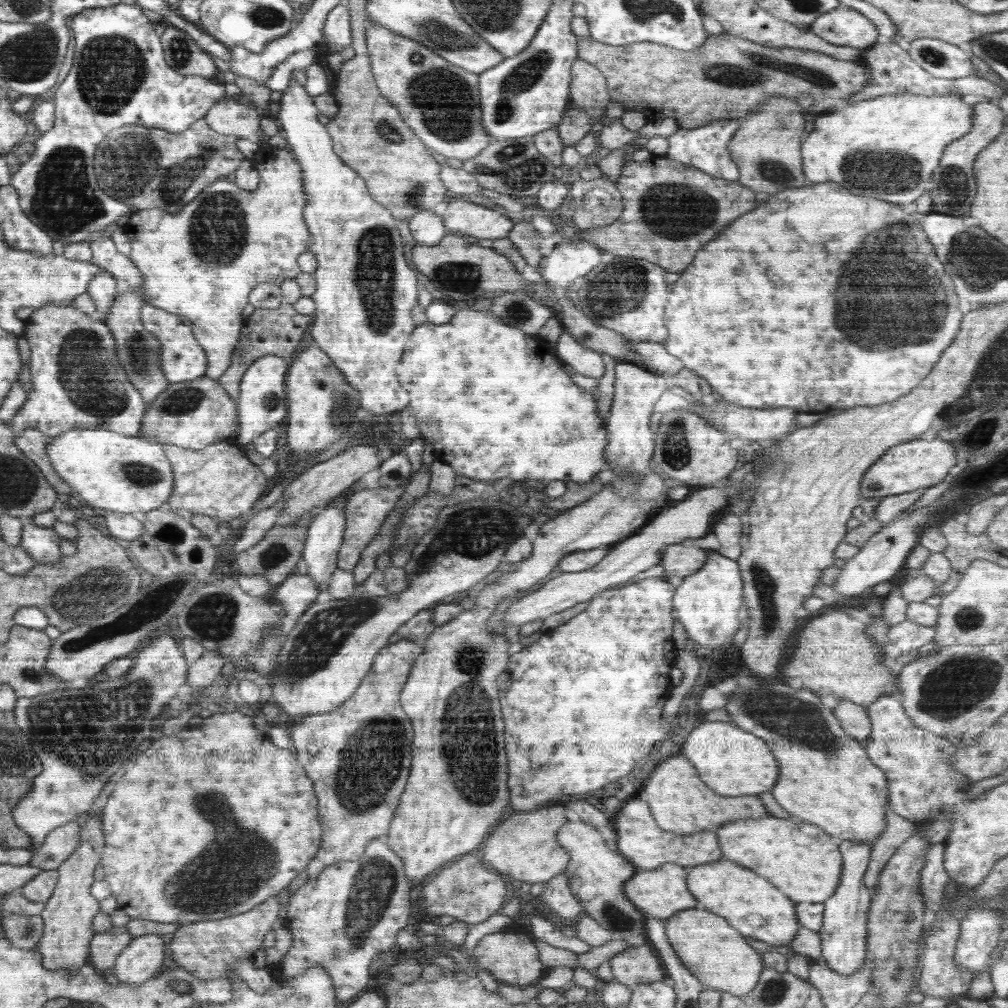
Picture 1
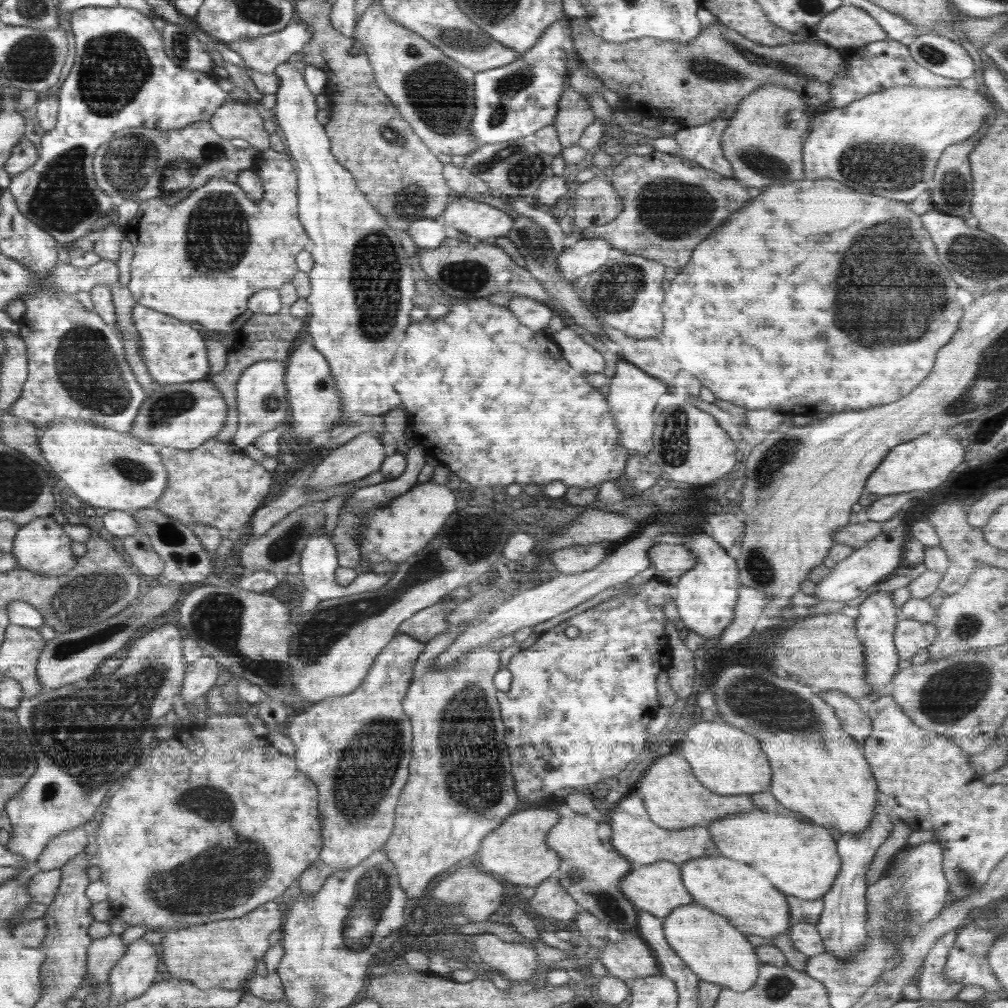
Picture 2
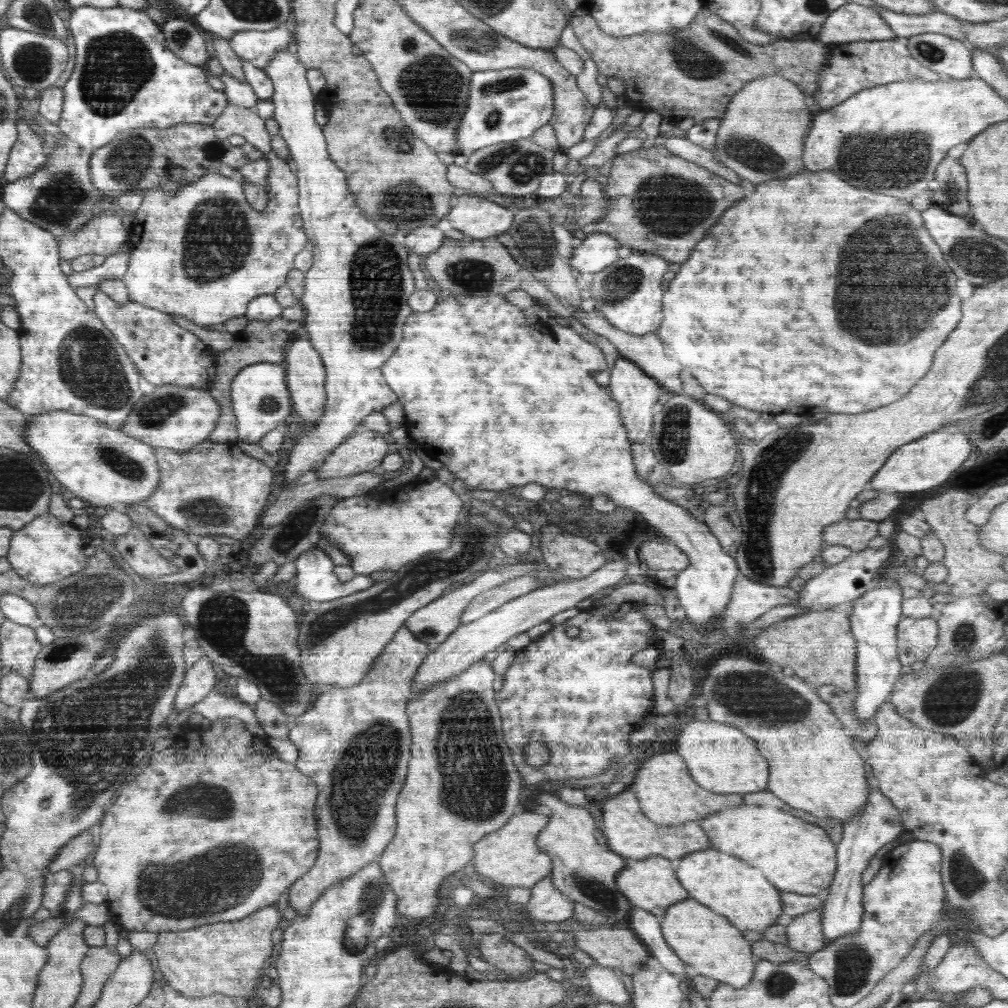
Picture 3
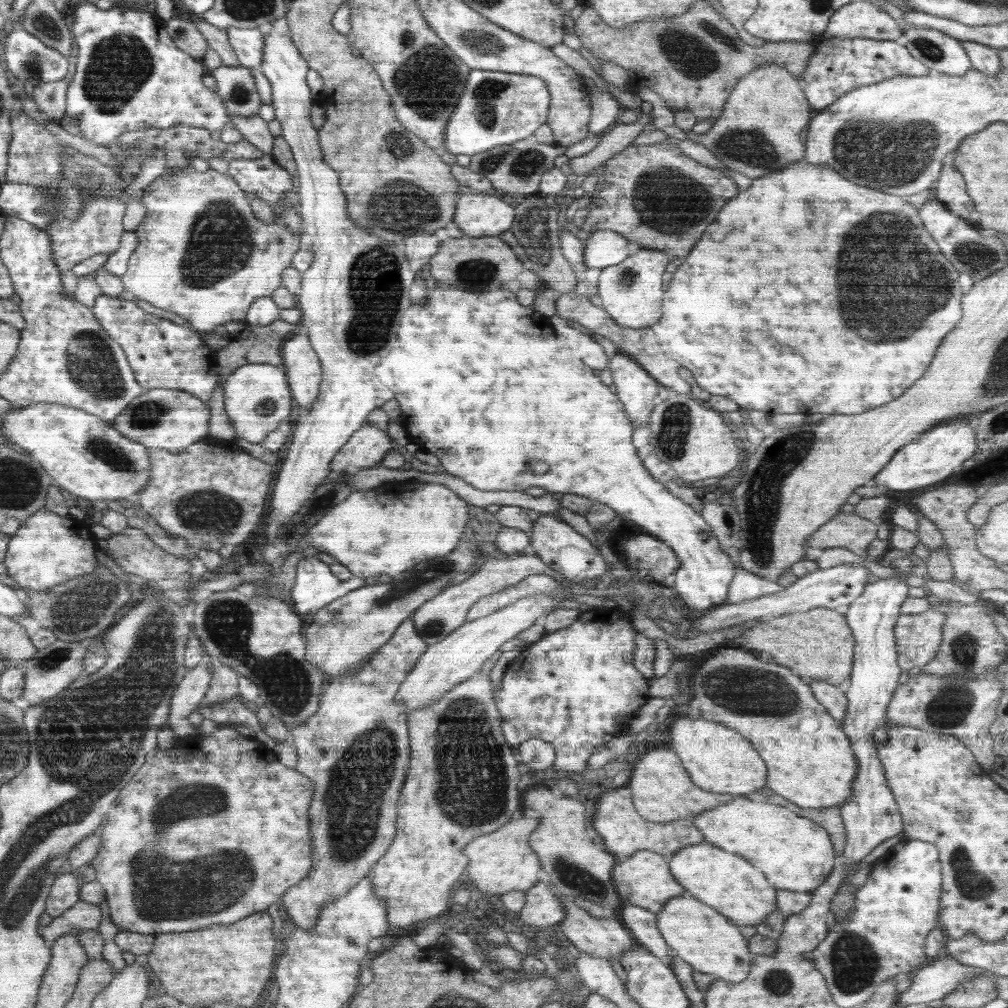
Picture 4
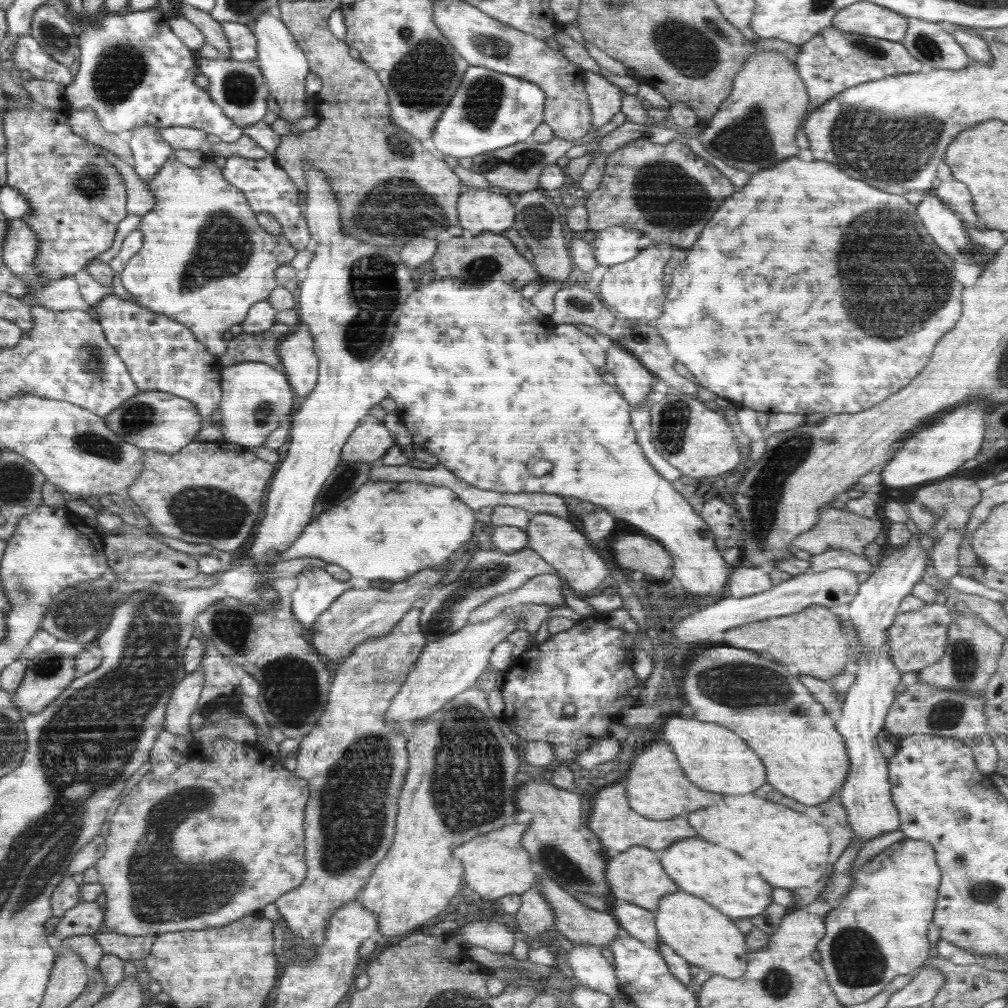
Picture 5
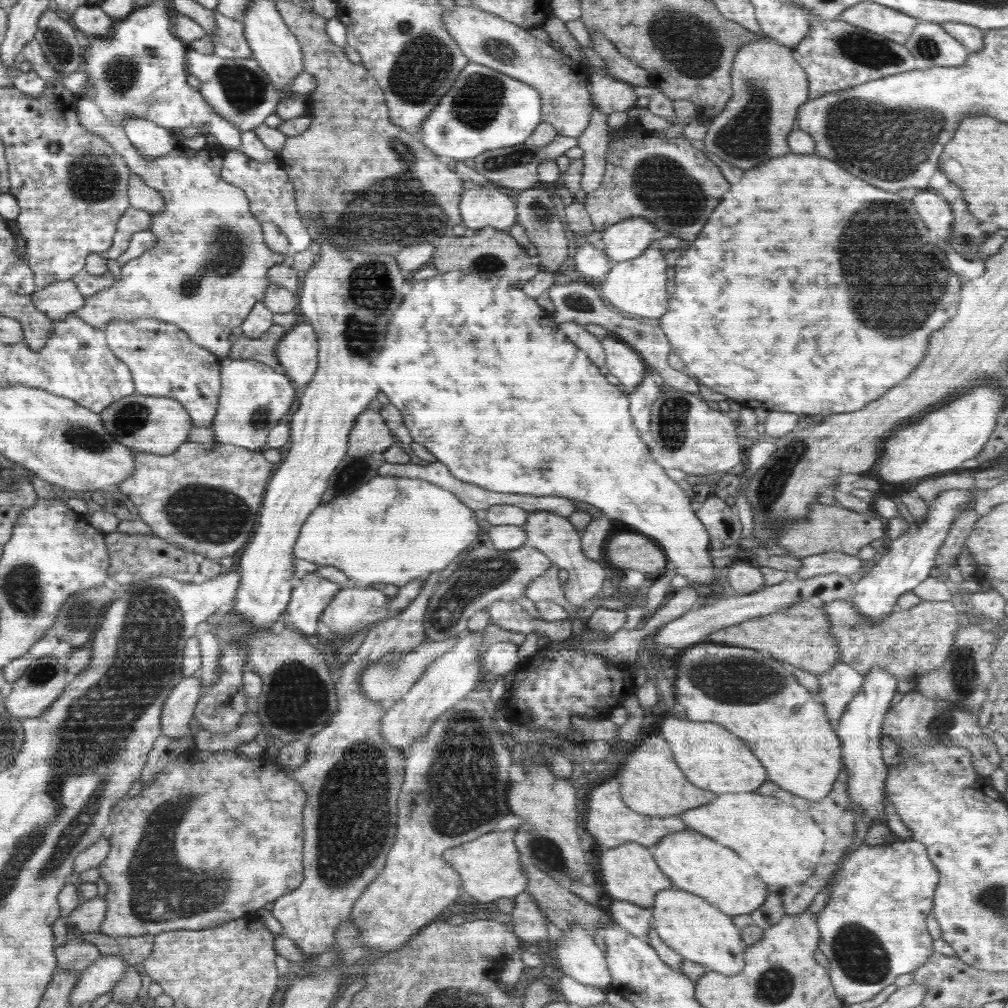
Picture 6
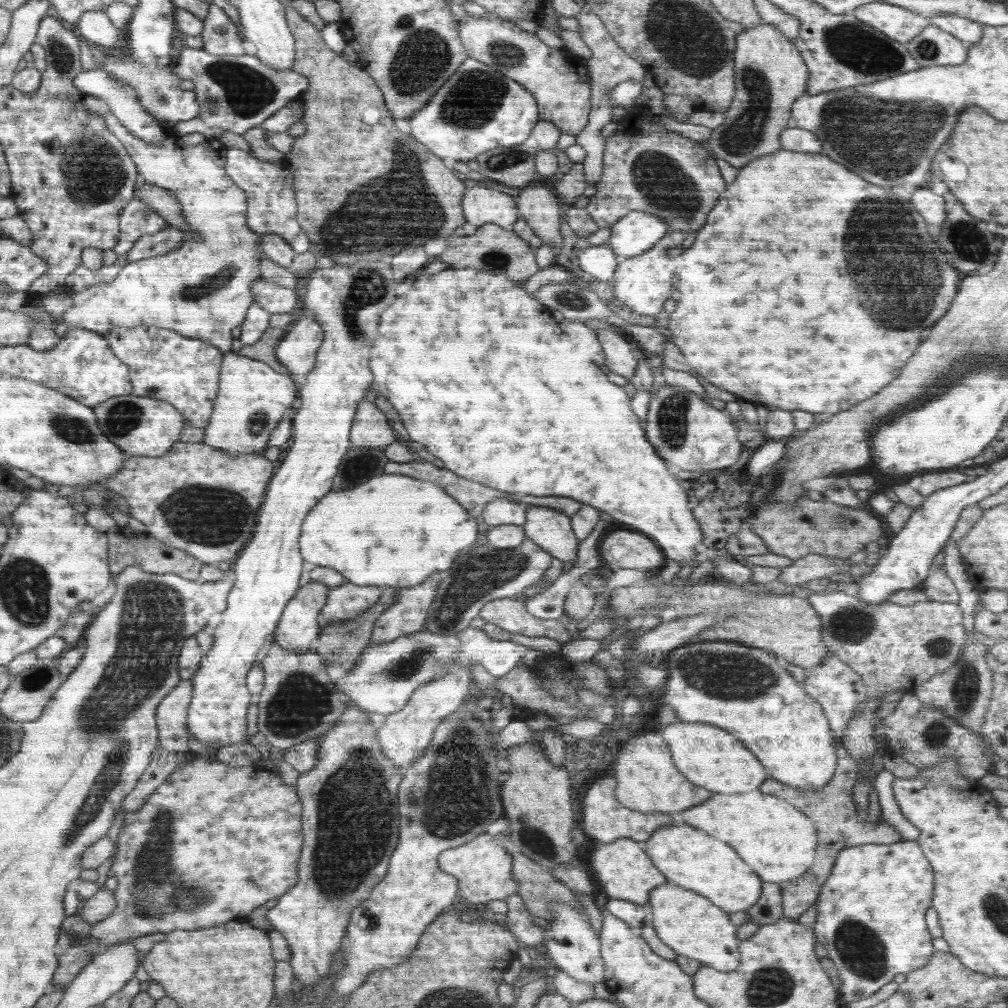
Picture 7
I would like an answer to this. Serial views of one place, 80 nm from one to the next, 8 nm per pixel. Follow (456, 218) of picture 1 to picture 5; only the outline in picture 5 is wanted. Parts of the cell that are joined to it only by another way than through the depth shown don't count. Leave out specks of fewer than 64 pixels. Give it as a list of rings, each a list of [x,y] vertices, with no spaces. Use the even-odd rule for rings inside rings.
[[[488,188],[484,190],[474,190],[474,192],[464,192],[457,200],[457,211],[459,214],[458,226],[470,230],[473,235],[480,233],[501,233],[513,226],[515,210],[512,200],[508,200],[506,195],[490,192]]]

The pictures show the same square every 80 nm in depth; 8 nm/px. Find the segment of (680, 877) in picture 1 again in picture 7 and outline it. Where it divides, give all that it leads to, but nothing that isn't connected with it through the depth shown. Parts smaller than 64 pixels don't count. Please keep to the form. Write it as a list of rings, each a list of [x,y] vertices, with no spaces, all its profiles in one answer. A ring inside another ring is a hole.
[[[619,838],[608,844],[599,843],[591,857],[590,866],[608,897],[644,905],[649,901],[653,888],[668,882],[664,874],[648,859],[645,850],[642,850],[642,844],[631,838]]]

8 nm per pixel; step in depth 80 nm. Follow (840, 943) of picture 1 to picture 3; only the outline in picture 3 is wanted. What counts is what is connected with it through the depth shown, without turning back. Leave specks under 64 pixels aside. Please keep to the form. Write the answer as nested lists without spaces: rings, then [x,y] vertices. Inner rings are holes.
[[[871,770],[867,773],[870,789],[868,802],[864,804],[861,813],[852,817],[843,824],[843,837],[838,844],[836,859],[837,870],[833,881],[826,889],[826,897],[823,902],[822,932],[825,936],[826,944],[830,944],[834,939],[844,935],[854,934],[861,925],[862,913],[864,912],[862,897],[864,884],[861,877],[864,870],[868,868],[872,856],[888,842],[898,838],[904,828],[901,823],[901,816],[894,804],[884,798],[884,794],[878,792],[878,785],[873,780]]]

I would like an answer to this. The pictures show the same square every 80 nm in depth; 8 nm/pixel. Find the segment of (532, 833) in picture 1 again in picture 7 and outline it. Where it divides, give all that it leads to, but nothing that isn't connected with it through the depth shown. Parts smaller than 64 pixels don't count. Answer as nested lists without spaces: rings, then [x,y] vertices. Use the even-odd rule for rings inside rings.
[[[484,833],[462,846],[451,848],[441,854],[442,871],[457,880],[459,895],[466,906],[486,905],[490,900],[505,900],[517,894],[518,883],[513,879],[512,871],[514,859],[502,845],[502,838],[502,834]]]

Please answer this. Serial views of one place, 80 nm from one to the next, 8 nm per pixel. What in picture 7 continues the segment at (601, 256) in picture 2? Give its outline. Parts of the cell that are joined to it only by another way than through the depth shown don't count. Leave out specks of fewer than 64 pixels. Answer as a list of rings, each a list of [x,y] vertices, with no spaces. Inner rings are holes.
[[[632,211],[615,222],[606,243],[619,259],[646,253],[668,232],[669,224],[660,216],[642,211]]]

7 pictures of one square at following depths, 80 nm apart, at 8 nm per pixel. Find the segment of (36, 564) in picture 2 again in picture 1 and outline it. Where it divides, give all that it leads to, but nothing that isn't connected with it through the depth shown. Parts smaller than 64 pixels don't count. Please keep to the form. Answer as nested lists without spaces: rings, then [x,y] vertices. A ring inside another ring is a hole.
[[[28,521],[22,534],[19,546],[24,546],[32,558],[37,559],[37,564],[58,564],[61,560],[60,544],[64,544],[64,538],[60,538],[52,527],[42,528]]]

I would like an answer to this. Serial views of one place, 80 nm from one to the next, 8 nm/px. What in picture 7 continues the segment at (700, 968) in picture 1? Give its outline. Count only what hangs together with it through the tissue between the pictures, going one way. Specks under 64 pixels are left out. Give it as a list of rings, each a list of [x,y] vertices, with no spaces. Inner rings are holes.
[[[666,882],[651,890],[649,901],[650,921],[658,938],[678,955],[700,961],[704,966],[722,972],[732,972],[740,964],[737,926],[730,921],[729,913],[706,897],[691,890]]]

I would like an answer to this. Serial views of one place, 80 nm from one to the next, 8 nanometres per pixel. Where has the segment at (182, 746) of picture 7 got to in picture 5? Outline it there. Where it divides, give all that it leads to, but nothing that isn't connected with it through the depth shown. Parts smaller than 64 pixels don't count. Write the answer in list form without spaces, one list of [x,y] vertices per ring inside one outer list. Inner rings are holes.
[[[201,667],[187,674],[185,680],[176,686],[170,701],[170,718],[166,718],[166,731],[175,735],[192,733],[190,716],[197,710],[203,686]]]

